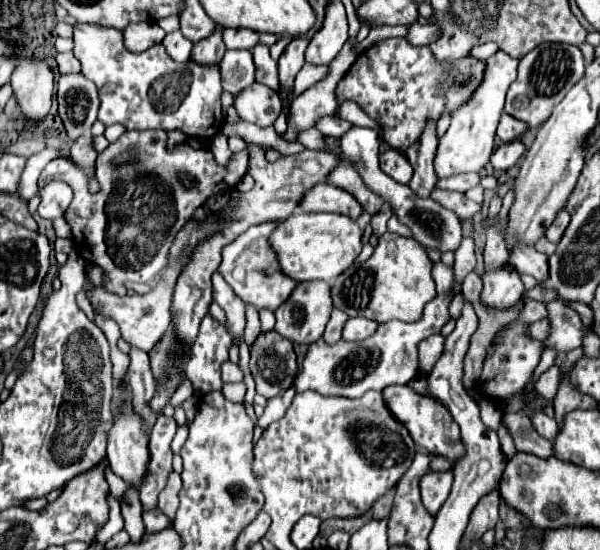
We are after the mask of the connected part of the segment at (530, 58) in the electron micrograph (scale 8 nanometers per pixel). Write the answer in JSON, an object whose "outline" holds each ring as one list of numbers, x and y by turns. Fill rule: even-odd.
{"outline":[[546,42,528,52,518,64,518,78,510,86,504,112,526,122,530,128,542,126,556,104,562,102,566,92,584,76,584,60,578,46]]}

